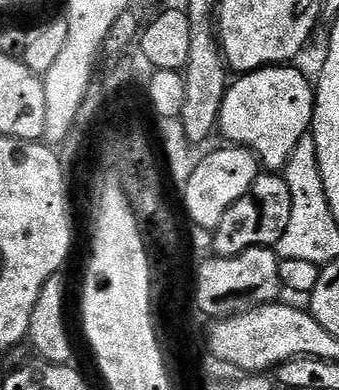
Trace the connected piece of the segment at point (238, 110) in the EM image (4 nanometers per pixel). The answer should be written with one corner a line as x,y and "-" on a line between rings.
295,65
262,67
238,76
230,84
223,98
219,114
218,134
224,135
231,145
248,147
259,158
268,172
279,173
297,141
311,130
311,118
315,112
315,87
295,68

